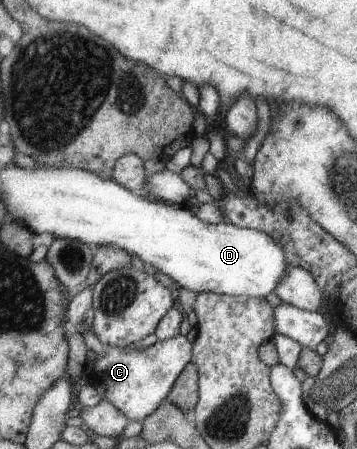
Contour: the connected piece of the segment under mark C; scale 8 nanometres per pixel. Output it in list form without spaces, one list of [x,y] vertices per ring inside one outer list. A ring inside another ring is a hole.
[[[91,330],[82,334],[87,350],[93,350],[97,355],[95,362],[89,363],[88,369],[97,382],[102,397],[120,409],[129,421],[142,421],[167,398],[172,390],[177,375],[184,370],[192,358],[192,343],[183,335],[177,335],[169,340],[155,341],[146,349],[136,349],[125,352],[125,348],[112,347],[103,344]]]

